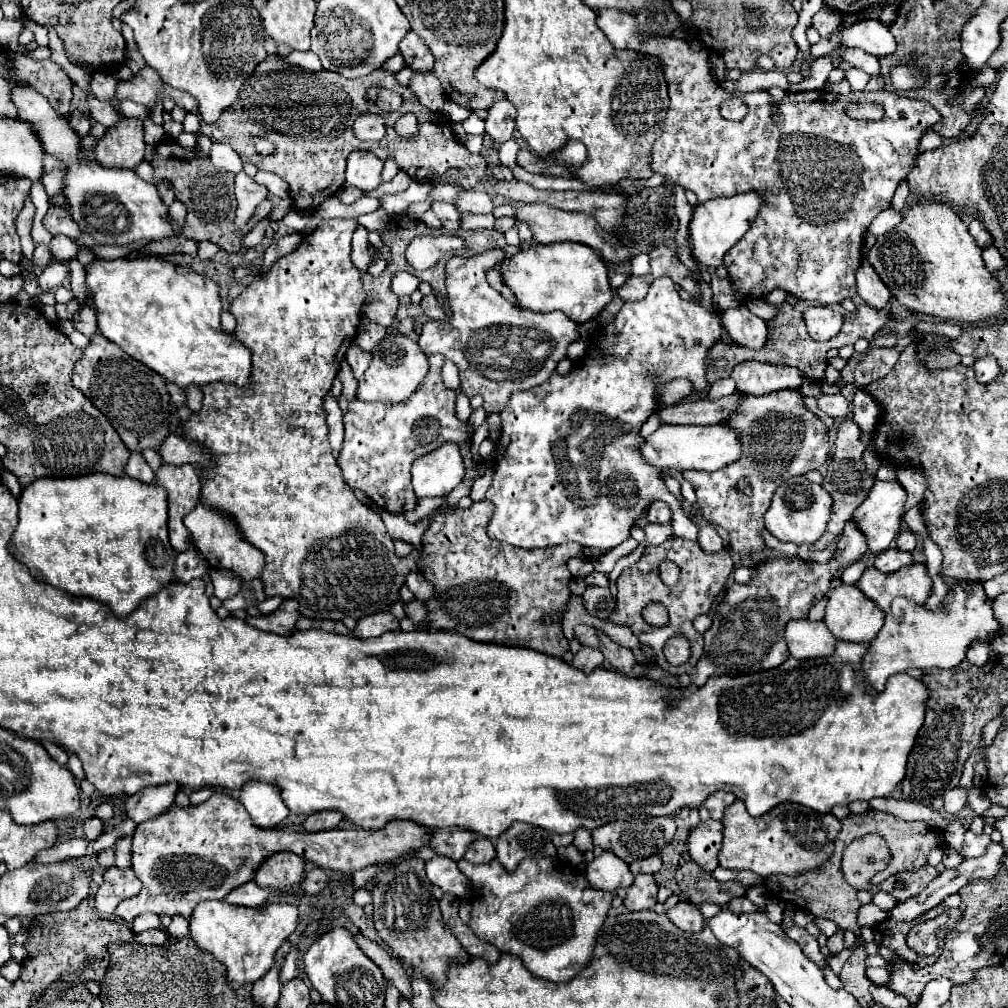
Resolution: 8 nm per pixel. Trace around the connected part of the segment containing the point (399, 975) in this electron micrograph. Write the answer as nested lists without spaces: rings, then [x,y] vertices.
[[[357,933],[355,935],[355,943],[359,945],[359,949],[383,971],[383,977],[393,985],[397,987],[397,991],[405,997],[405,999],[411,999],[413,997],[413,989],[411,989],[411,977],[405,973],[403,969],[403,963],[389,955],[379,943],[367,939],[365,935]]]

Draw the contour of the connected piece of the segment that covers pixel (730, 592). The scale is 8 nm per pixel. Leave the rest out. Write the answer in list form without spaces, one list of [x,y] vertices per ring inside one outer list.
[[[849,521],[835,547],[835,557],[825,565],[809,565],[797,555],[773,557],[757,563],[757,575],[749,583],[733,583],[731,587],[727,587],[723,603],[717,605],[717,611],[713,615],[713,625],[705,633],[705,653],[697,661],[695,669],[685,675],[669,675],[659,667],[645,667],[647,677],[661,685],[687,687],[691,683],[703,685],[709,677],[743,675],[779,667],[789,657],[787,643],[783,637],[785,625],[791,619],[805,619],[807,611],[829,591],[833,575],[839,569],[845,569],[851,563],[859,561],[865,551],[865,535],[853,525],[853,521]]]

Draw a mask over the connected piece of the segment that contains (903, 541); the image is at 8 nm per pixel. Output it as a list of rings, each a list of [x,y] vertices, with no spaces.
[[[901,531],[897,537],[895,537],[895,543],[893,543],[899,551],[913,551],[917,547],[917,535],[913,531]]]

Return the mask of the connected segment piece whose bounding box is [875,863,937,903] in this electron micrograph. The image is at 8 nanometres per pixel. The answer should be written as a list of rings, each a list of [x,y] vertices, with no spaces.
[[[925,863],[919,871],[897,873],[897,875],[889,877],[885,883],[881,883],[875,889],[891,893],[901,903],[901,901],[907,901],[909,897],[915,897],[917,893],[921,893],[935,877],[937,877],[937,869],[931,867],[929,863]]]

